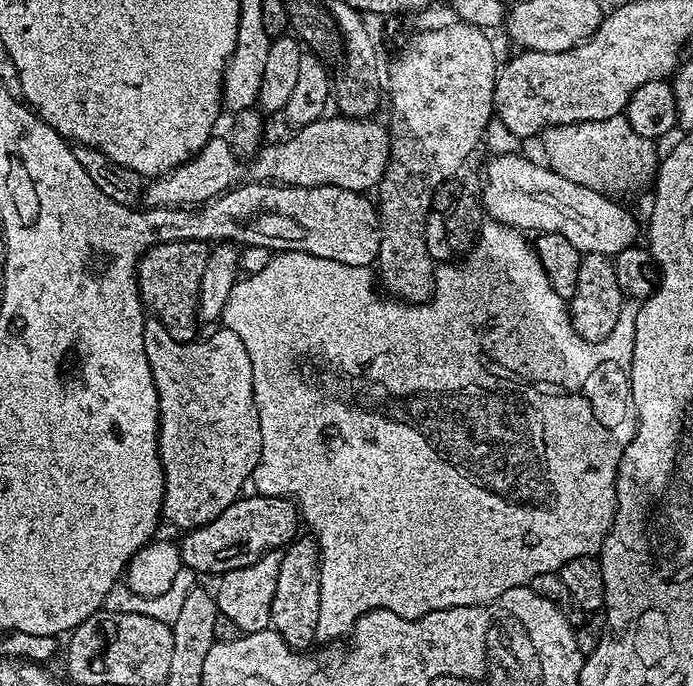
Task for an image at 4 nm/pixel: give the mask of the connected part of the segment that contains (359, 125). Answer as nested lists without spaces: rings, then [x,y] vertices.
[[[325,114],[319,120],[299,125],[289,140],[256,148],[248,164],[252,175],[249,177],[256,182],[275,182],[293,188],[333,184],[361,194],[375,189],[388,165],[387,127],[375,124],[372,118],[335,115]]]

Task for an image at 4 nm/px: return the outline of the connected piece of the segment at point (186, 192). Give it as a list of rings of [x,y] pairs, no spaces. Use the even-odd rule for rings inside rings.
[[[227,139],[208,140],[204,149],[196,156],[191,156],[185,164],[179,164],[170,172],[157,176],[143,189],[143,203],[148,203],[152,210],[169,206],[199,206],[216,199],[237,183],[236,174],[240,168],[237,153]]]

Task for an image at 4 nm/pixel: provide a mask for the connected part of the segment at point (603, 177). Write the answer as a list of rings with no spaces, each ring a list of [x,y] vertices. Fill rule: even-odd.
[[[624,114],[612,116],[608,120],[579,120],[576,124],[554,124],[543,129],[539,140],[544,147],[543,159],[547,167],[562,174],[562,178],[570,178],[570,182],[578,182],[578,186],[586,186],[590,190],[601,192],[603,196],[620,198],[627,188],[636,192],[644,184],[640,176],[648,175],[652,178],[656,175],[657,145],[635,132]],[[628,172],[637,172],[640,176],[634,177],[628,184]]]

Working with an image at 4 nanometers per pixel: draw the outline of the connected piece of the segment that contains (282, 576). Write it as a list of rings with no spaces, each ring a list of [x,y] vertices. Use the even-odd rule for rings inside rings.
[[[297,537],[283,551],[279,566],[277,589],[271,603],[271,627],[295,648],[306,648],[318,633],[320,622],[321,586],[320,551],[315,539]]]

